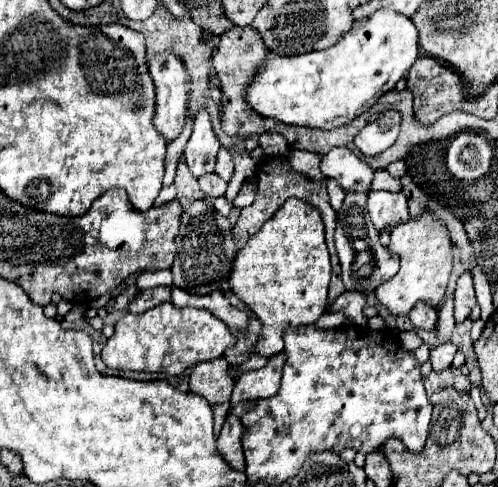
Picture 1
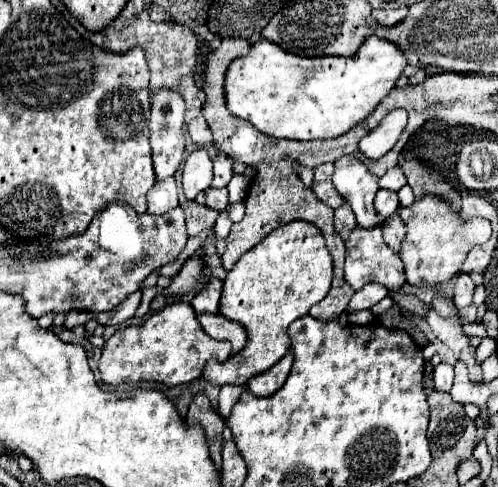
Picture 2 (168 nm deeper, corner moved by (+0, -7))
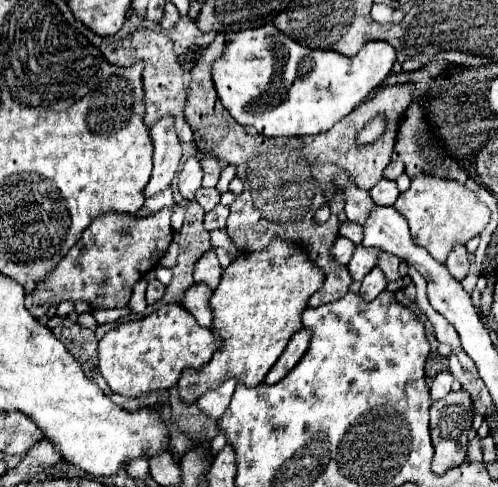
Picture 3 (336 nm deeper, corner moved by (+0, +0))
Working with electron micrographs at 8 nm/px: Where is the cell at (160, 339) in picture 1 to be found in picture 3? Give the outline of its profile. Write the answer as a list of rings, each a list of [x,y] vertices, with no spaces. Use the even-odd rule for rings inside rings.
[[[168,304],[142,320],[122,322],[104,334],[98,342],[100,374],[112,392],[126,398],[140,398],[148,392],[172,388],[184,368],[200,370],[210,362],[218,344],[212,330],[196,324],[194,316],[184,306]]]

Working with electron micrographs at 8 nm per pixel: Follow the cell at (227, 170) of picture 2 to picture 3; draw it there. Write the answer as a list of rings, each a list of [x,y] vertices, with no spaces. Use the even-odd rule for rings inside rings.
[[[202,158],[200,160],[202,164],[202,172],[204,172],[204,180],[202,180],[202,186],[204,188],[214,188],[218,178],[220,178],[220,162],[216,158]]]

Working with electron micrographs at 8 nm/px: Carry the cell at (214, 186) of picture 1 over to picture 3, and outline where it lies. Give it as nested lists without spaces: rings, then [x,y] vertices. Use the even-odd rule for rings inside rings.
[[[200,188],[200,192],[196,192],[196,202],[204,208],[204,212],[210,212],[220,202],[220,192],[216,188]]]

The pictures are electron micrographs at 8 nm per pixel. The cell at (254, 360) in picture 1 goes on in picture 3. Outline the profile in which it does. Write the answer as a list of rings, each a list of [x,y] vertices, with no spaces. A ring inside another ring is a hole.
[[[226,380],[220,388],[208,390],[206,394],[202,394],[198,398],[198,408],[202,410],[202,414],[218,420],[224,414],[224,410],[228,408],[228,404],[230,404],[234,388],[236,388],[236,380]]]

